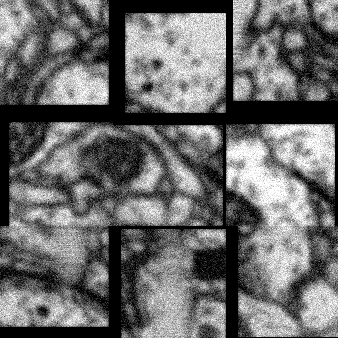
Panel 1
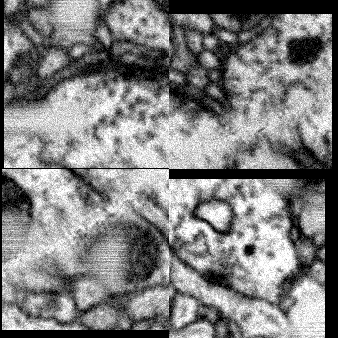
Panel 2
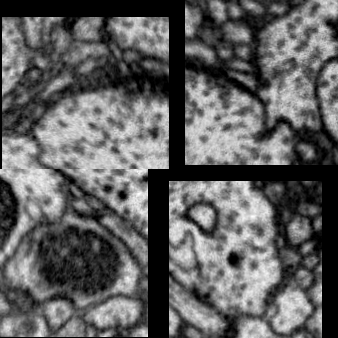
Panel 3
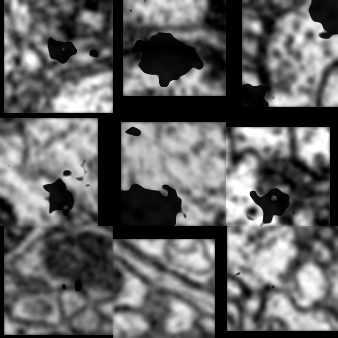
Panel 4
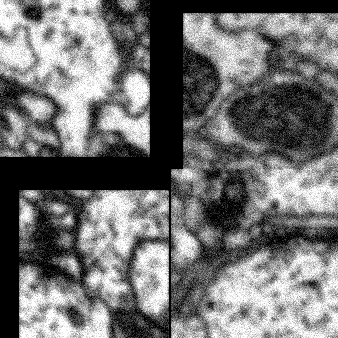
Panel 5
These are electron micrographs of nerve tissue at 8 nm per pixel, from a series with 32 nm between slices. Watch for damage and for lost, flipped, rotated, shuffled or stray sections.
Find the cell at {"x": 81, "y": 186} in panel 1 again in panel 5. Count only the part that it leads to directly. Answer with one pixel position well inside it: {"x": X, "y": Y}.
{"x": 280, "y": 167}

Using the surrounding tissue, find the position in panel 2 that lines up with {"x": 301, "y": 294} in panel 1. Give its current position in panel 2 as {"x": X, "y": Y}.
{"x": 288, "y": 290}

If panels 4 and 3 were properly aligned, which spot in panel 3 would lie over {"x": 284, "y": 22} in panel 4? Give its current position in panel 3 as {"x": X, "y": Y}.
{"x": 277, "y": 27}

